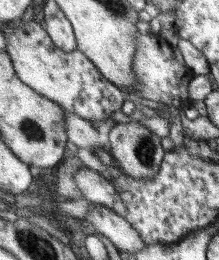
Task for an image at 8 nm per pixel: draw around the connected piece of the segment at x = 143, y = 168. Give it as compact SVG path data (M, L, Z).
M116 122L110 133L110 151L123 174L137 180L157 176L165 151L159 134L139 122Z

